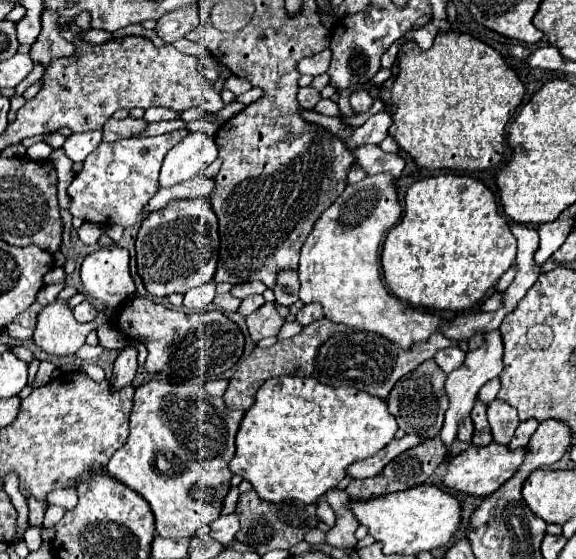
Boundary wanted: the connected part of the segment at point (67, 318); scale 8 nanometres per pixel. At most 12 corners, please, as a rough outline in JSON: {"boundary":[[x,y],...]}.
{"boundary":[[67,301],[39,311],[33,341],[73,355],[95,323],[75,321]]}

